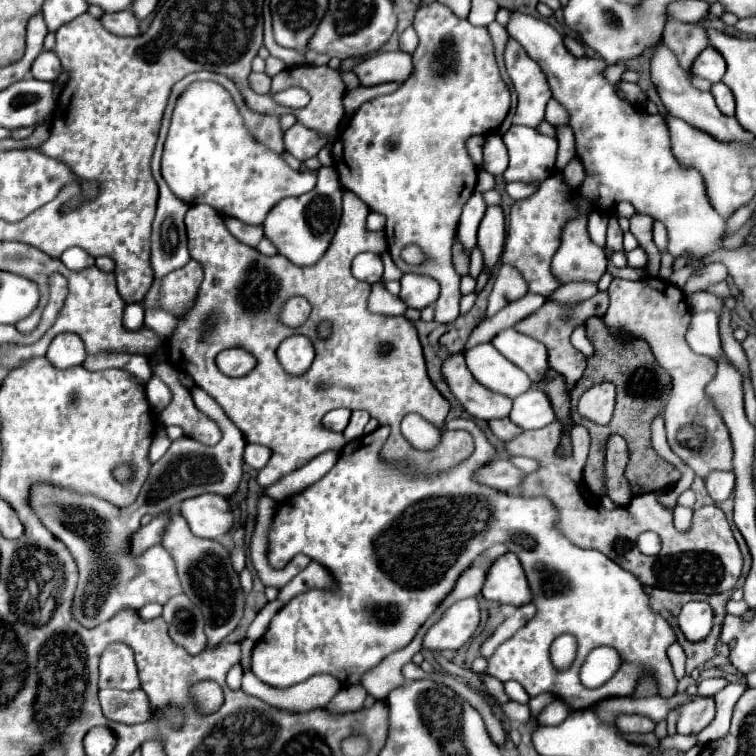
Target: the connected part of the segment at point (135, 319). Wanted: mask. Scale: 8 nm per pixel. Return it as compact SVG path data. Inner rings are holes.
M130 303L124 307L124 325L142 327L144 325L144 307L140 303Z

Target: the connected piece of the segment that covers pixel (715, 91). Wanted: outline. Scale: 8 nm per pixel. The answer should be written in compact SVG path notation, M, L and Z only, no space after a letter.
M714 83L712 85L712 95L716 99L718 109L724 115L734 115L734 95L732 95L732 91L724 83Z

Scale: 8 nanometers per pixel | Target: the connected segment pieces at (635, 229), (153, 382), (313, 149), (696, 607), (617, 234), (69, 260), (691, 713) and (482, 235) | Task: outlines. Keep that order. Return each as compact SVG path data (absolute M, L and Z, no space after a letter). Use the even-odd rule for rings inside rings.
M636 213L636 215L630 217L630 231L634 233L640 247L646 251L646 255L650 259L650 263L646 267L646 273L656 277L658 269L660 269L660 251L656 249L656 245L652 241L652 223L654 223L654 219L648 217L648 215Z
M152 376L145 387L150 407L159 414L170 403L172 395L169 388L156 376Z
M294 123L286 133L284 133L284 145L286 151L290 151L296 159L306 161L310 157L316 157L318 151L326 145L330 145L334 139L324 137L318 131L310 131L302 123Z
M690 601L680 609L676 621L684 637L696 643L706 639L706 635L712 629L712 609L704 601Z
M610 217L610 223L608 223L608 239L606 239L606 245L614 251L622 251L622 229L618 227L616 219Z
M70 247L68 251L62 253L60 259L62 259L62 263L64 263L66 267L70 267L72 271L82 271L82 269L94 265L94 257L88 255L88 253L86 253L84 249L80 249L80 247Z
M698 697L692 703L686 703L680 707L680 721L676 725L676 731L682 735L700 733L712 719L714 719L716 707L712 697Z
M488 207L478 227L478 249L484 255L484 269L488 273L494 271L500 259L500 253L504 249L504 237L506 237L506 223L504 223L502 209Z

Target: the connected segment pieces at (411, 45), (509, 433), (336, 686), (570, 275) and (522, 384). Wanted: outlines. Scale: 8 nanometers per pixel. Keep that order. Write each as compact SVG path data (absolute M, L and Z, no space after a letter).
M408 27L402 35L400 35L400 51L404 51L404 53L412 53L416 47L418 47L418 35L416 35L416 31L412 29L412 27Z
M494 419L488 425L490 425L492 433L502 441L512 441L514 437L518 437L522 433L522 429L518 425L514 425L510 419Z
M244 669L242 691L280 711L308 713L314 709L324 709L330 703L330 699L340 691L340 683L332 675L312 675L296 687L276 691L276 687L260 683L260 679L256 679L256 675L252 675L250 669Z
M578 215L576 219L572 219L572 221L564 227L562 245L560 245L560 249L556 251L556 255L554 255L554 259L552 259L554 275L556 275L562 283L568 283L568 281L598 281L598 279L604 275L604 271L606 271L604 249L590 241L588 231L586 231L586 225L588 225L588 217L586 217L586 215Z
M490 343L470 349L466 353L466 365L478 383L510 399L526 393L532 387L528 375L504 355L500 355Z

